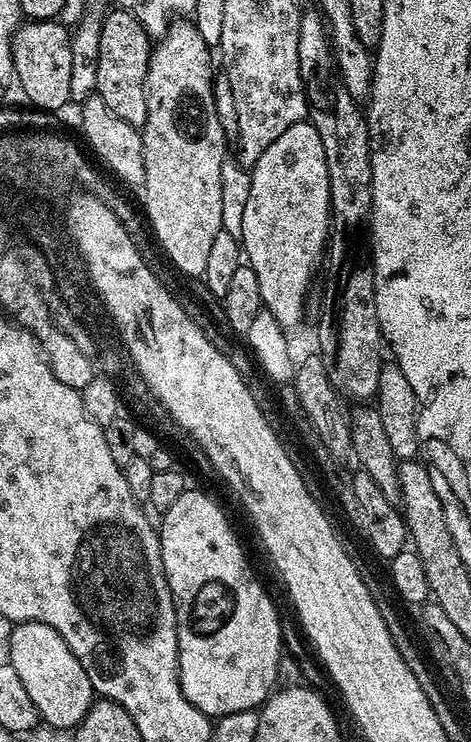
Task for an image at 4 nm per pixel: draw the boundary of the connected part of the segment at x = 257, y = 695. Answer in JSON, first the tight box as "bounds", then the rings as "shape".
{"bounds":[158,490,282,718],"shape":[[[186,490],[178,498],[178,502],[174,502],[174,506],[170,506],[162,513],[161,520],[164,521],[159,521],[158,524],[160,553],[162,554],[162,566],[166,574],[166,582],[170,586],[170,594],[176,607],[178,666],[180,667],[182,694],[190,703],[198,706],[198,710],[202,710],[210,718],[219,718],[229,716],[235,712],[250,712],[259,709],[260,705],[268,699],[273,689],[277,687],[278,662],[282,655],[282,649],[280,649],[280,616],[276,613],[276,608],[272,605],[267,590],[256,581],[256,576],[252,573],[247,558],[244,557],[244,548],[240,545],[240,540],[236,537],[236,532],[232,529],[227,514],[206,493]]]}

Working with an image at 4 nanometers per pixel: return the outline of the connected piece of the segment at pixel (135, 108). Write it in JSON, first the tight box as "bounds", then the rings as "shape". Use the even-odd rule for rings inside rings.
{"bounds":[95,7,150,129],"shape":[[[113,7],[112,12],[103,13],[100,22],[100,37],[98,38],[98,78],[96,79],[95,95],[102,98],[102,102],[106,102],[106,106],[110,106],[110,110],[114,110],[114,114],[118,114],[118,118],[122,118],[122,122],[126,122],[130,126],[141,129],[146,120],[146,74],[148,73],[148,53],[150,51],[150,37],[142,25],[138,22],[138,18],[134,18],[134,14],[127,8]]]}

